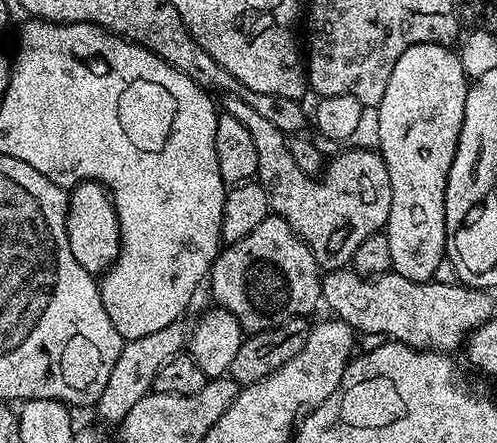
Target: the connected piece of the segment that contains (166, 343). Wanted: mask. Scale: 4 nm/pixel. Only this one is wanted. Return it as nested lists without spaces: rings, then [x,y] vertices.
[[[181,319],[170,323],[170,327],[162,327],[162,331],[154,331],[154,335],[142,335],[142,339],[125,341],[122,351],[118,355],[118,363],[114,363],[114,371],[102,387],[102,395],[98,395],[94,412],[104,421],[118,423],[130,415],[130,407],[138,403],[147,393],[153,392],[152,384],[158,371],[170,359],[181,356],[185,352],[190,334],[190,325],[187,320]]]

